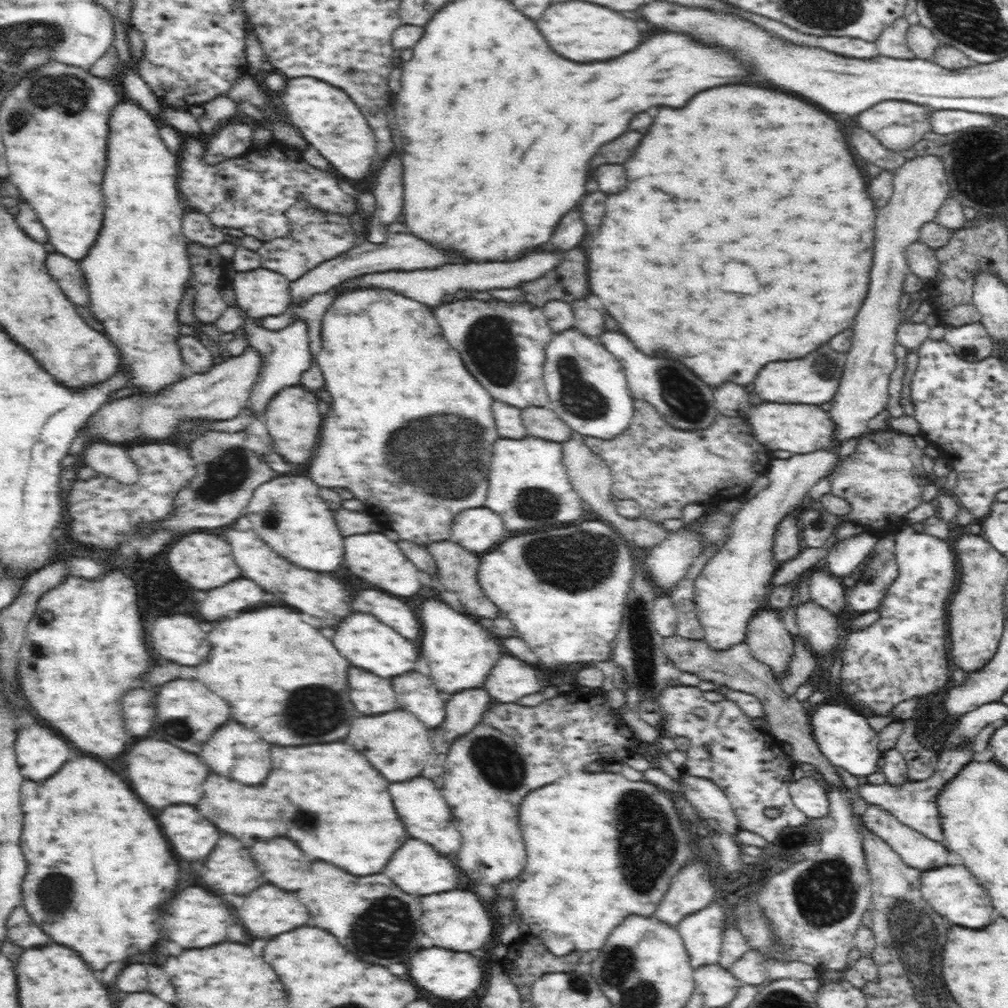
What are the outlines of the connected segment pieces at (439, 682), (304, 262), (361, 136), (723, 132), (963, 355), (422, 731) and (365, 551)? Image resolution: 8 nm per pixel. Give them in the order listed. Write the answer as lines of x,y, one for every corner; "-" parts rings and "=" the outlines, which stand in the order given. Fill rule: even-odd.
424,600
420,624
421,637
417,641
422,644
420,652
432,670
430,678
433,684
443,694
452,695
457,691
484,686
492,667
506,653
499,638
480,626
474,618
458,614
438,600
=
300,196
290,208
287,219
290,229
286,236
276,236
263,242
257,250
262,266
268,270
283,274
289,281
298,280
312,268
330,260
362,242
357,236
350,215
336,214
327,210
314,208
303,196
=
286,79
282,104
288,120
300,134
342,174
342,178
360,180
370,175
379,164
377,142
358,106
340,90
320,80
=
722,86
722,88
712,88
708,92
700,92
696,94
684,108
658,108
656,116
654,116
654,122
652,122
652,128
644,134
644,138
640,140
636,152
632,158
628,158
624,162
624,170
628,174
628,188
618,192
618,194
612,194
606,198
606,216
602,220
600,226
590,226
588,228
588,236
584,236
584,244
588,246
589,259
587,260
587,275
589,276
589,290
592,290
592,294
596,294
602,302
604,302
604,308
610,312
610,316
618,322
620,330
630,338
630,342
644,354
664,354
668,358
674,358
674,360
680,360
684,366
688,366
694,374
698,374
706,384
716,387
716,384
720,382
726,382
726,380
735,382
736,384
745,385
750,384
756,379
756,376
760,373
760,368
764,367
764,364
768,362
774,362
774,360
794,360
803,358
810,352
818,350
820,346
827,346
832,336
839,334
840,331
851,328
851,324
856,316
856,313
860,310
861,302
865,299
864,294
867,294
867,288
869,285
869,272
873,265
873,254
875,244
872,242
875,236
875,220
877,211
873,202
870,202
870,196
866,192
866,180
862,176
862,172
858,170
858,166
854,164
854,158
850,154
850,148
844,140
844,134
840,132
840,126
836,124
834,118
830,118
826,112
820,112
816,106
804,102
804,100
796,100
796,96
784,96
784,94
772,94
770,90
764,90
764,88
748,88
748,86
-
752,108
766,108
770,110
770,114
766,116
748,116
744,114
746,110
752,110
-
738,266
748,266
754,270
756,278
758,278
758,284
760,288
754,292
754,294
746,294
746,296
734,296
734,292
726,292
728,288
728,278
726,278
726,268
738,268
=
980,320
948,328
943,340
950,344
956,355
966,362
980,362
990,357
994,344
994,340
=
396,710
388,712
388,716
360,716
352,722
352,728
348,732
348,742
362,752
368,762
380,770
380,774
390,780
390,782
404,782
420,774
420,764
414,760
422,760
426,754
422,748
416,744
428,744
428,730
426,726
410,712
406,710
=
378,532
370,534
358,534
344,538
344,566
350,568
352,574
368,580
370,584
382,584
378,588
396,594
396,596
414,596
422,590
422,584
418,581
419,568
410,562
396,542
388,539
386,535

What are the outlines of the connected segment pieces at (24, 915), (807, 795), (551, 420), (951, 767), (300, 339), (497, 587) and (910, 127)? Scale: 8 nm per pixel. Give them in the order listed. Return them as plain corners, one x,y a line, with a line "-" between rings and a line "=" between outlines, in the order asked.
22,904
8,917
7,937
22,948
46,946
46,944
52,942
52,938
32,920
=
802,777
792,781
788,790
793,803
807,817
820,818
828,814
828,796
820,782
=
550,407
522,409
521,420
532,437
560,442
568,440
573,432
=
969,746
962,748
954,748
950,752
942,752
938,754
936,768
929,778
925,781
910,781
903,784
859,784
853,788
855,793
869,804
880,806
882,809
891,812
902,824
921,832
926,838
942,843
945,846
945,838
938,817
938,809
936,809
936,794
942,790
942,786
954,778
954,774
960,772
960,768
964,768
970,760
973,760
974,751
=
245,313
243,327
249,346
254,347
260,355
260,372
253,384
249,405
251,405
251,410
256,412
256,415
260,415
262,419
266,404
275,398
275,394
284,388
300,384
302,372
306,372
310,368
313,354
309,349
308,327
306,327
306,323
296,320
286,328
277,331
270,330
256,325
255,319
=
582,522
568,528
544,528
508,533
490,554
479,555
476,579
485,595
504,613
546,670
580,662
592,664
610,658
610,642
620,630
623,605
630,591
635,561
620,534
604,522
=
884,100
870,106
867,111
860,112
856,121
862,128
870,131
872,136
878,138
886,149
900,153
913,147
924,138
924,134
932,131
930,117
933,112
934,110
930,107
907,100

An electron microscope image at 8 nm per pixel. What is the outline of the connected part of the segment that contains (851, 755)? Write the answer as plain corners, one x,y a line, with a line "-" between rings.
824,702
812,706
808,714
814,740
830,764
840,766
854,776
868,776
880,770
878,732
868,723
866,716
848,706

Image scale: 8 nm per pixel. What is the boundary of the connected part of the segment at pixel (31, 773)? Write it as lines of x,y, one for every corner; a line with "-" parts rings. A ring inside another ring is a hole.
33,719
17,734
15,751
21,775
34,782
42,782
68,760
76,758
76,752
56,732

